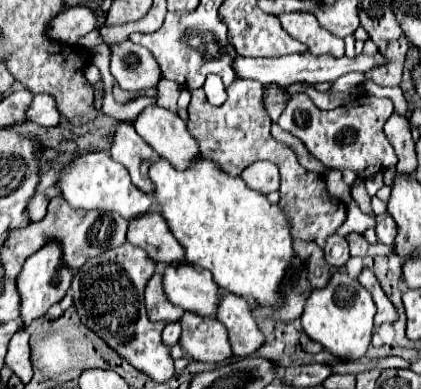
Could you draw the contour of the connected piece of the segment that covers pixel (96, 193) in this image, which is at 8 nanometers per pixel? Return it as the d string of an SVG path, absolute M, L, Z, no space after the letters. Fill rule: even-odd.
M64 141L60 145L60 153L66 153L66 155L70 155L74 159L66 167L66 171L62 171L62 177L56 183L58 187L62 187L62 197L72 207L76 207L76 209L116 211L128 221L132 221L136 217L142 217L142 215L152 211L154 197L152 195L144 195L144 191L134 187L132 181L128 179L128 171L120 163L110 159L110 155L106 151L92 151L92 153L76 155L74 149L76 149L76 145L72 141Z

